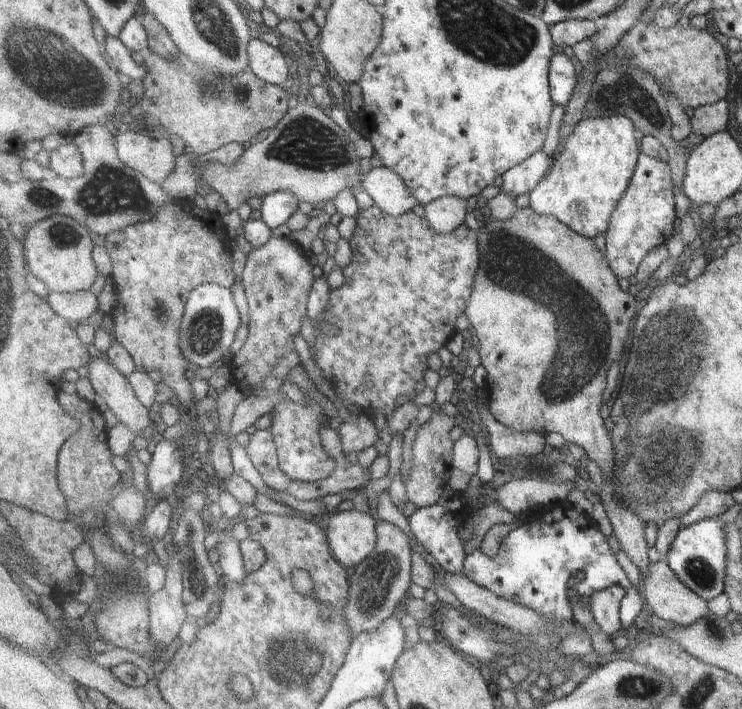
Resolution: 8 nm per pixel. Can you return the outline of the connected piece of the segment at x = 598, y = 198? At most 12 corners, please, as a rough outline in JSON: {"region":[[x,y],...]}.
{"region":[[627,117],[582,120],[529,206],[606,235],[640,157]]}

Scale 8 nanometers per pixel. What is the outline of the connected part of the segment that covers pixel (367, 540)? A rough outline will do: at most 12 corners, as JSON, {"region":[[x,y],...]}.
{"region":[[330,513],[327,536],[349,571],[378,545],[373,516]]}

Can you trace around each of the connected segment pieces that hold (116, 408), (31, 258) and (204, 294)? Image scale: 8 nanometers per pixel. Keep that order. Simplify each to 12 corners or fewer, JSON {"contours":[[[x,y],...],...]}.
{"contours":[[[106,357],[87,378],[118,422],[141,434],[155,421]],[[55,214],[25,229],[31,290],[93,288],[91,231]],[[198,286],[180,345],[199,368],[217,365],[241,316],[230,289]]]}

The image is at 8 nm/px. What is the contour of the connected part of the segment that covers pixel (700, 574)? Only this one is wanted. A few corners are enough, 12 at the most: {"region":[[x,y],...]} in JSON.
{"region":[[721,520],[679,528],[666,554],[706,601],[723,592]]}

